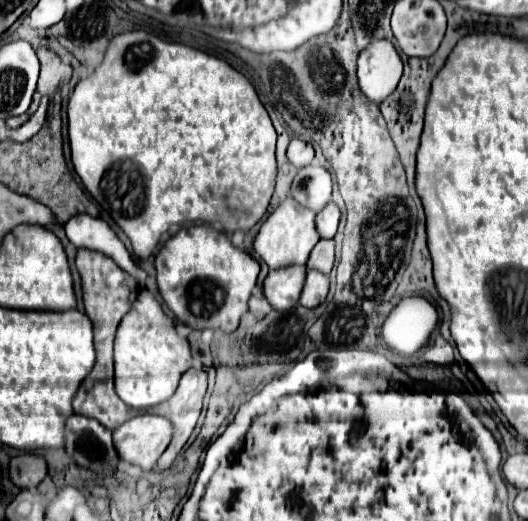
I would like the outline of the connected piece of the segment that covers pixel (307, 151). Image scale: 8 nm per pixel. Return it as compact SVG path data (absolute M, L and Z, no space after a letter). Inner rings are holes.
M292 138L290 146L288 146L288 160L296 166L296 168L304 168L306 164L310 164L314 158L314 148L312 144Z

